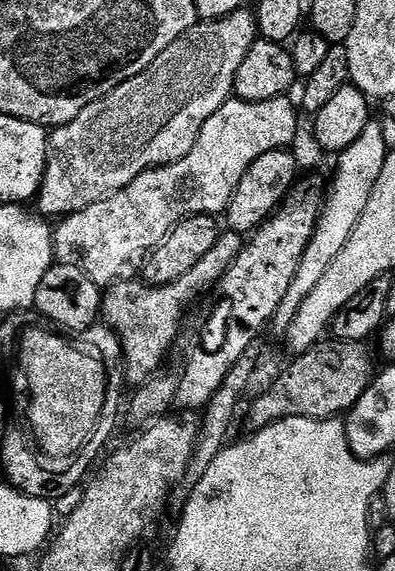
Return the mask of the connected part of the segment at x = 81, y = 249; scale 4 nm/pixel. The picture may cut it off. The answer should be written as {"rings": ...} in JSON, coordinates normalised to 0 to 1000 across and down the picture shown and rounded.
{"rings":[[[709,170],[623,180],[615,173],[577,173],[559,184],[559,191],[549,191],[549,198],[539,198],[539,205],[529,205],[529,212],[519,212],[489,261],[466,278],[415,292],[382,292],[357,303],[357,310],[316,324],[316,331],[289,335],[271,347],[167,378],[152,389],[159,392],[137,399],[142,455],[215,471],[215,478],[225,478],[230,490],[256,506],[278,503],[284,496],[339,490],[359,476],[365,455],[458,385],[476,384],[484,377],[552,378],[572,371],[630,289],[641,289],[641,282],[671,268],[714,264],[739,256],[734,250],[757,236],[759,196],[752,187],[747,196],[747,187],[732,175],[734,172]]]}

